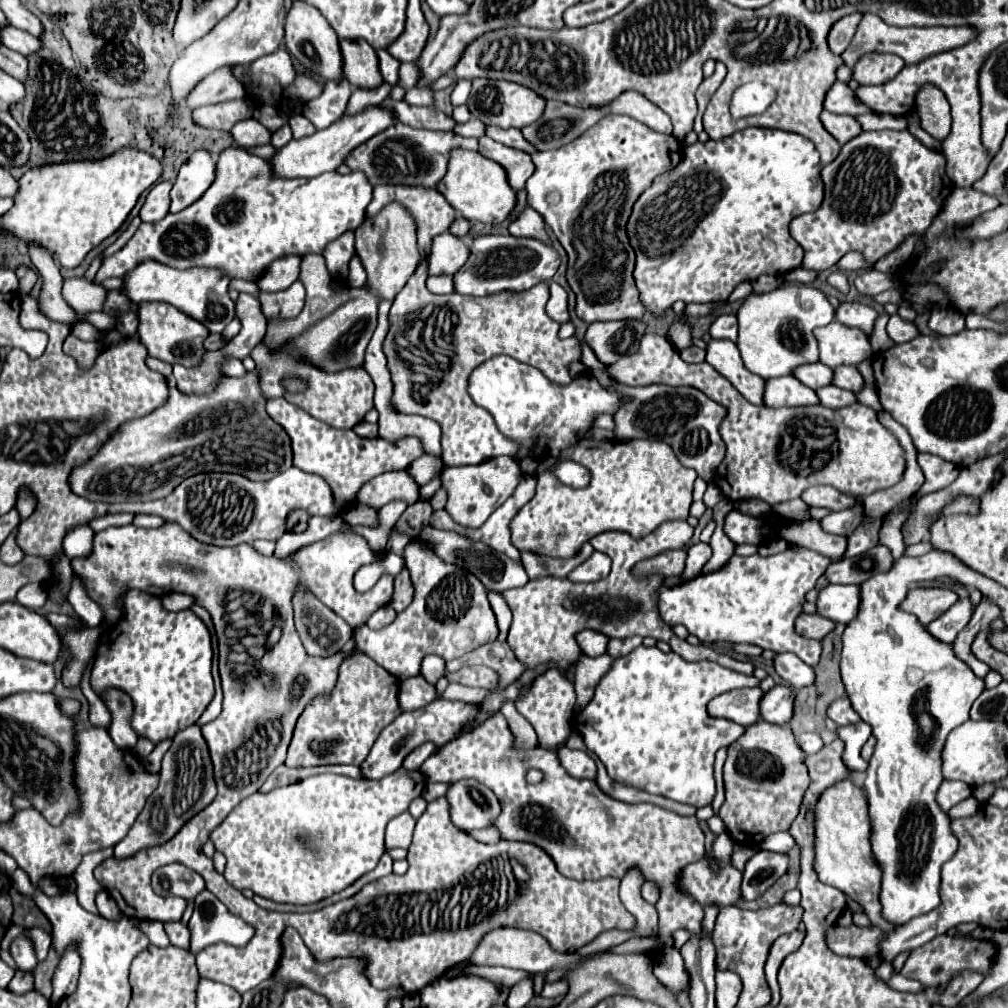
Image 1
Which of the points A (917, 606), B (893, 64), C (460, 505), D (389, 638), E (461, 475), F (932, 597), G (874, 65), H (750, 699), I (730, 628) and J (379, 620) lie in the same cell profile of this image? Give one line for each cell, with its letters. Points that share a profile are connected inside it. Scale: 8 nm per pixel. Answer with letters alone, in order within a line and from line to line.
A F
B G
C E
D
H
I
J

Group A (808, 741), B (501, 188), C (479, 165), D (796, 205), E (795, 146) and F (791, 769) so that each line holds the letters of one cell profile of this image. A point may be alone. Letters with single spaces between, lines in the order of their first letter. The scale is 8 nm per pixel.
A
B C
D E
F

